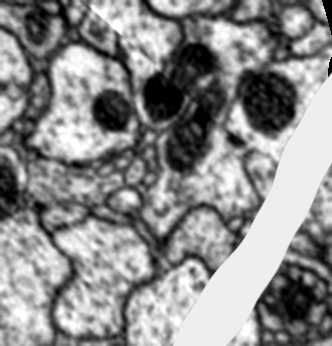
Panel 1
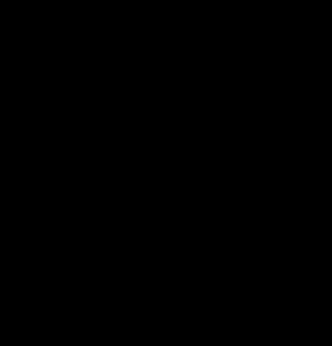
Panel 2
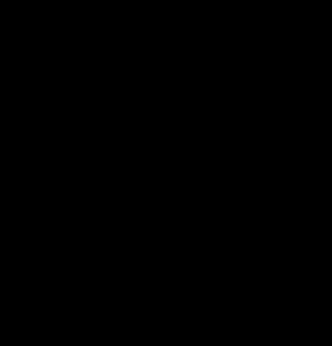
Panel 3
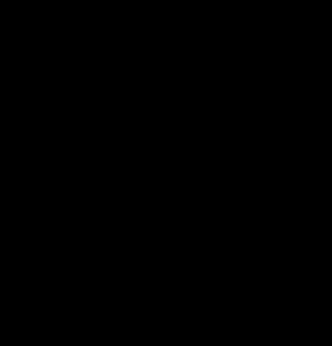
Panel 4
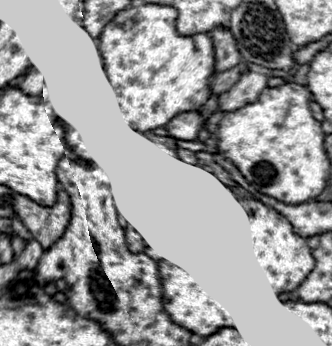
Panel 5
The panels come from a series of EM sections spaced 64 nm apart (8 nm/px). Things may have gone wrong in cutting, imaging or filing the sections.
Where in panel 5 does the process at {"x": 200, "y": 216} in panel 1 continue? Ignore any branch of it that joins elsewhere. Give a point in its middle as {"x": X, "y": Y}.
{"x": 46, "y": 226}

